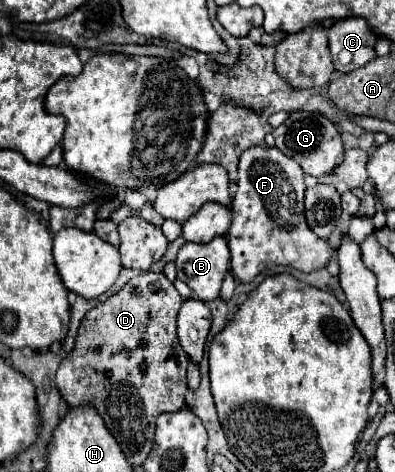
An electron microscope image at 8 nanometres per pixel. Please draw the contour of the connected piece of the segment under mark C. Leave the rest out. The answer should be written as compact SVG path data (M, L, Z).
M361 17L339 19L329 27L329 49L339 73L351 73L375 59L375 43L377 35Z

